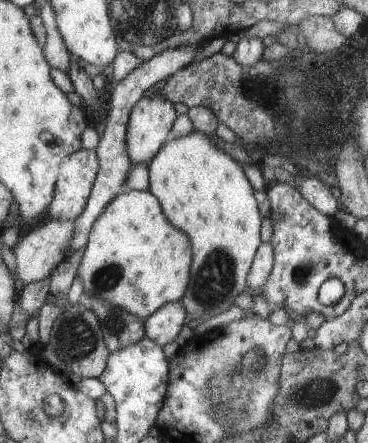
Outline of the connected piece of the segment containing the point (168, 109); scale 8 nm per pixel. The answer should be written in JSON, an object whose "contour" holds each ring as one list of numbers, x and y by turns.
{"contour":[[158,91,152,92,150,96,140,98,130,111,126,130,126,148,132,164,150,164,156,153,166,143,167,136,172,130,174,121,178,118,178,112,171,100,166,100,164,95,160,96]]}

